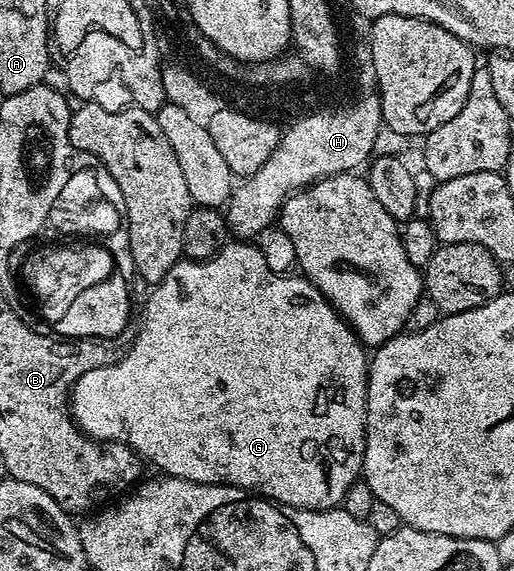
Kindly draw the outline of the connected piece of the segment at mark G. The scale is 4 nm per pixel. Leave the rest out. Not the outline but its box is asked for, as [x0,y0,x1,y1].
[70,240,369,510]

